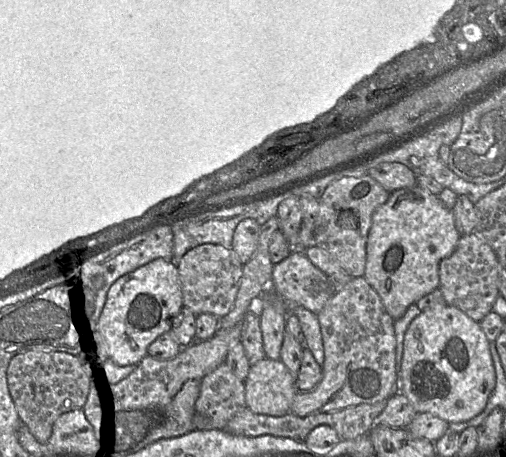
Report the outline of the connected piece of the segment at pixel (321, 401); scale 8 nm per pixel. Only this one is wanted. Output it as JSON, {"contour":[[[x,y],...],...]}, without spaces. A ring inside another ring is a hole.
{"contour":[[[363,276],[354,277],[346,285],[339,287],[317,317],[325,354],[324,364],[321,366],[322,379],[312,391],[296,394],[291,405],[291,414],[308,416],[359,404],[386,402],[398,393],[395,320],[387,313],[379,295]]]}

